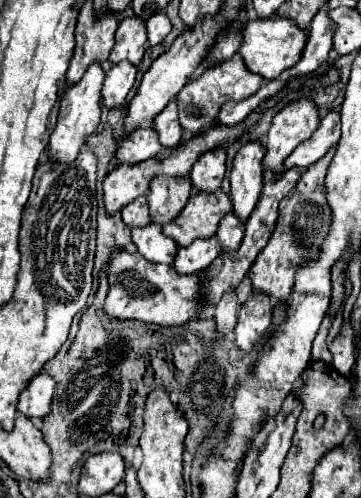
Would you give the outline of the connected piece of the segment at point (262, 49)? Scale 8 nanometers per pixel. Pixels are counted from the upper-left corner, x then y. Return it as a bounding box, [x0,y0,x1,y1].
[239,16,307,80]

